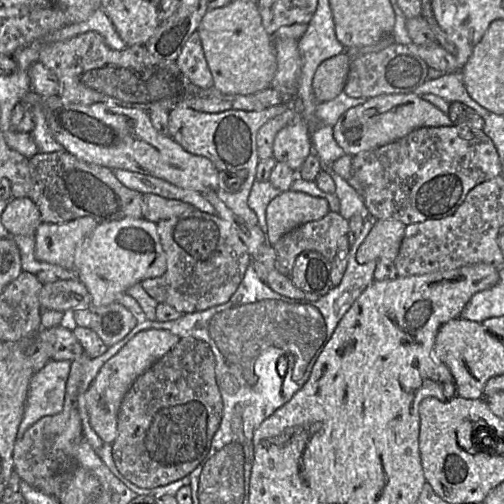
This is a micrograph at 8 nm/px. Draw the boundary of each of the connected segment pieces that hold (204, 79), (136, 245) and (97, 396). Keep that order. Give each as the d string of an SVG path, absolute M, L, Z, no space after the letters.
M197 31L188 38L175 63L195 85L202 88L213 85L213 77Z
M126 217L121 220L101 222L77 246L73 271L91 295L91 305L100 307L117 302L127 289L148 278L162 276L167 269L156 223L144 218Z
M143 330L103 364L86 391L85 399L91 426L104 442L112 443L117 437L118 412L131 385L179 341L180 337L168 330Z

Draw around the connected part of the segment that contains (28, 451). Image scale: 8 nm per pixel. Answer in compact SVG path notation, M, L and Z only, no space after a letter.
M85 353L71 361L61 413L39 419L14 444L14 473L32 487L49 496L59 495L65 483L65 473L78 465L75 459L75 447L84 438L84 435L77 399L82 377L89 361L90 358Z

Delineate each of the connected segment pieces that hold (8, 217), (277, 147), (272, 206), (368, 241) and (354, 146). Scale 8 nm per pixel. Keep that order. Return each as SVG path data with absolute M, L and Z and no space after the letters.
M28 197L11 198L1 215L6 230L16 236L33 236L42 224L36 204Z
M304 119L294 121L276 134L273 142L273 157L277 162L287 164L294 172L311 153L309 127Z
M281 191L266 208L266 242L273 245L294 228L319 220L329 211L329 204L324 198L299 191Z
M373 219L373 226L356 252L356 260L364 264L372 260L396 258L406 225L396 219Z
M411 92L368 98L363 104L354 106L342 114L332 129L337 144L346 154L354 156L403 138L418 128L451 125L454 124L447 113Z

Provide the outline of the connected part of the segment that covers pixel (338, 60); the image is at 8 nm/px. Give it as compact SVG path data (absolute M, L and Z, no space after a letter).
M344 51L321 62L312 79L312 88L318 103L336 98L347 81L351 57Z

